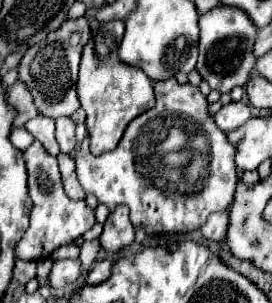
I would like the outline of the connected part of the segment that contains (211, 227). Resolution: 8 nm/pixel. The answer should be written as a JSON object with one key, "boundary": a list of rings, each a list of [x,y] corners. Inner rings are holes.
{"boundary":[[[226,210],[226,212],[216,212],[216,214],[212,214],[212,216],[206,220],[206,224],[200,228],[200,232],[202,232],[202,236],[204,236],[206,240],[220,242],[220,240],[224,240],[226,228],[228,228],[228,210]]]}

